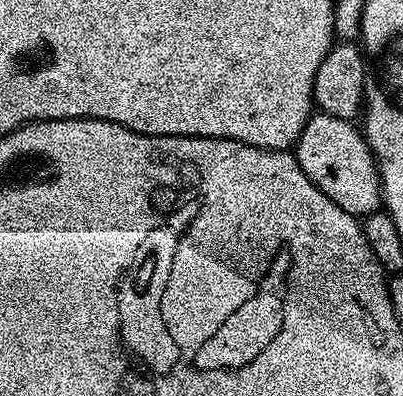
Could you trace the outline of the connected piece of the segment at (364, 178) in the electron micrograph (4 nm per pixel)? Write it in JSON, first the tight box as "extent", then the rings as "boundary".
{"extent":[295,113,382,216],"boundary":[[[314,113],[295,143],[299,168],[343,212],[364,216],[376,214],[382,209],[381,179],[377,173],[377,161],[365,142],[365,135],[347,118],[330,114]]]}

